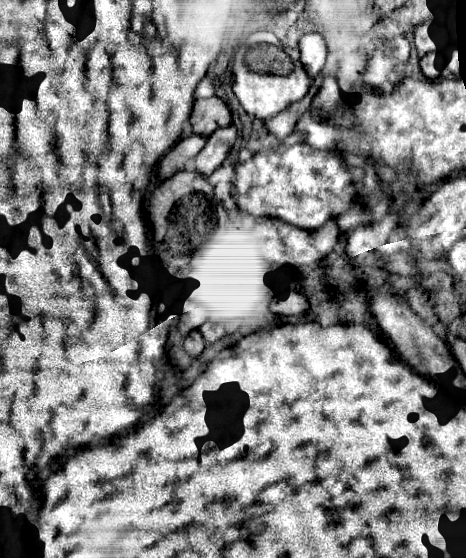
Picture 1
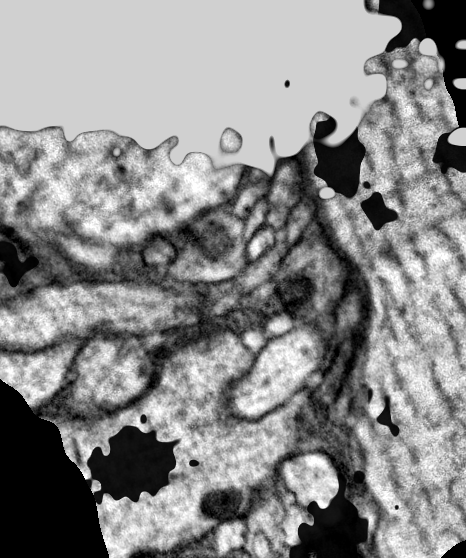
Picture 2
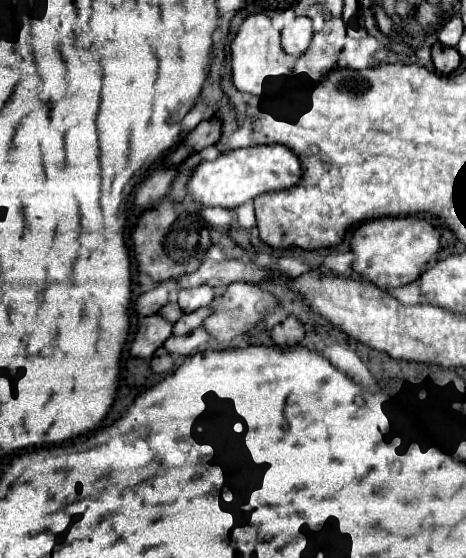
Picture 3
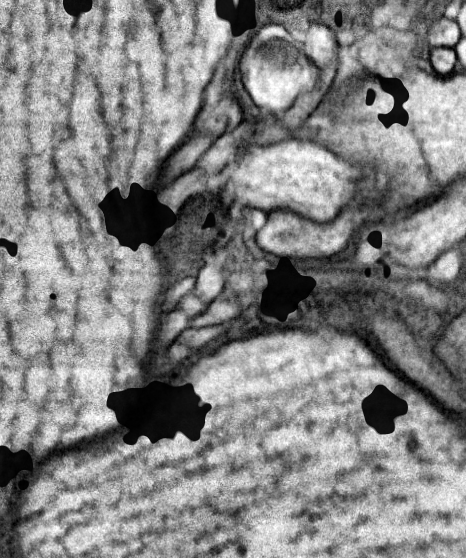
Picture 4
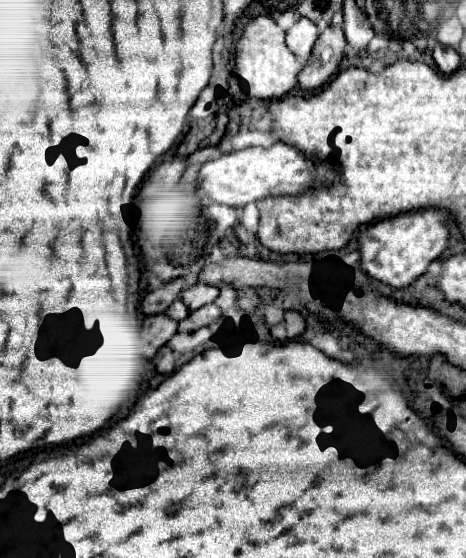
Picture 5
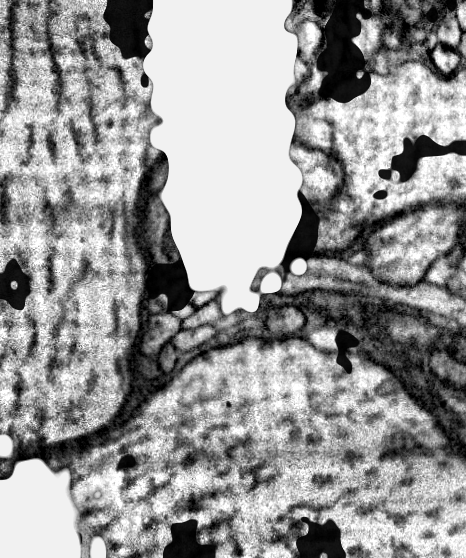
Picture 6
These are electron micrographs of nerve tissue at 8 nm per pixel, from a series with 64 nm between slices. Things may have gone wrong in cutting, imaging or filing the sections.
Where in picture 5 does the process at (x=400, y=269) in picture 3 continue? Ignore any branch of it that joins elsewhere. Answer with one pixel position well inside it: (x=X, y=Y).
(x=397, y=250)

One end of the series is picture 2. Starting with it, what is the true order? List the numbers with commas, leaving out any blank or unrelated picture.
2, 3, 5, 6, 4, 1

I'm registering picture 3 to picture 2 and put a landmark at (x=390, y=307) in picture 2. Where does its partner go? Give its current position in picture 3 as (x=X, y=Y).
(x=107, y=182)

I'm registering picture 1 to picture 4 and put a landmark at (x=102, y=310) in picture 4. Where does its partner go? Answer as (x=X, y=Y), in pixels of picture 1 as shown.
(x=90, y=315)

